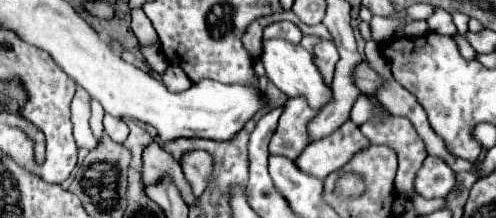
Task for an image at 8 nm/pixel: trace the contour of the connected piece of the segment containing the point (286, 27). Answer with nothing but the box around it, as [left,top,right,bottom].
[263,21,303,43]

